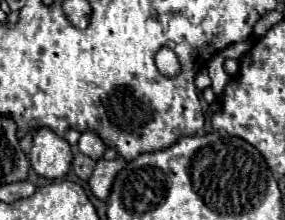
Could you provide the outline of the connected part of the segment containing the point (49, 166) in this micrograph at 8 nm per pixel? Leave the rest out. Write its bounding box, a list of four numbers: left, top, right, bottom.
[28,129,72,179]

